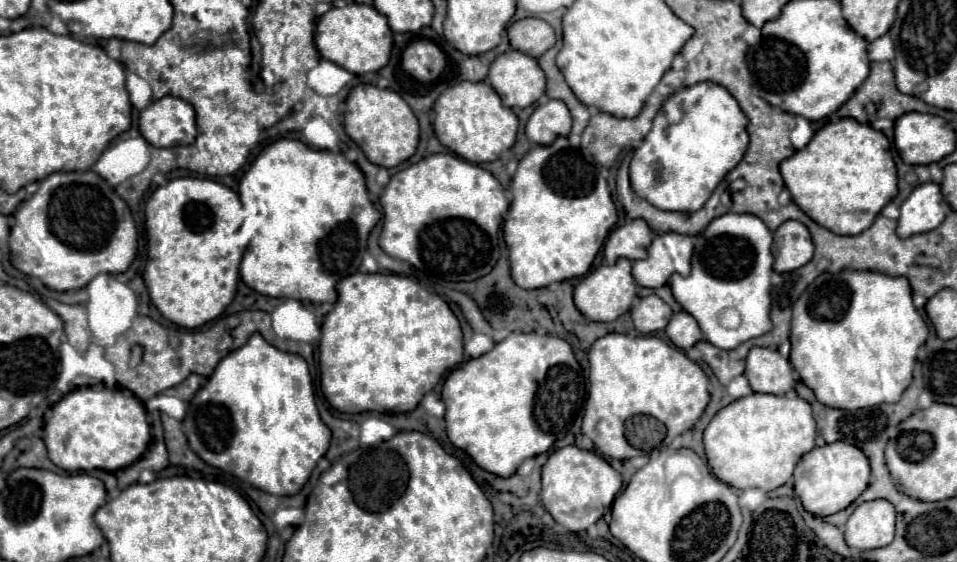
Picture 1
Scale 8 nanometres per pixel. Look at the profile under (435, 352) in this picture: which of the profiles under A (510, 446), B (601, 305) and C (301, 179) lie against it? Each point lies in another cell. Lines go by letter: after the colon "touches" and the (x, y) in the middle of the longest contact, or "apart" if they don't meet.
A: touches (452, 369)
B: apart
C: touches (338, 282)

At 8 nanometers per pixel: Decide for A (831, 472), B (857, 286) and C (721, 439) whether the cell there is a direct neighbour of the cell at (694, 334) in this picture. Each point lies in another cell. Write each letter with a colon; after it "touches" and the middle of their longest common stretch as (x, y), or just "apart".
A: apart
B: apart
C: apart

